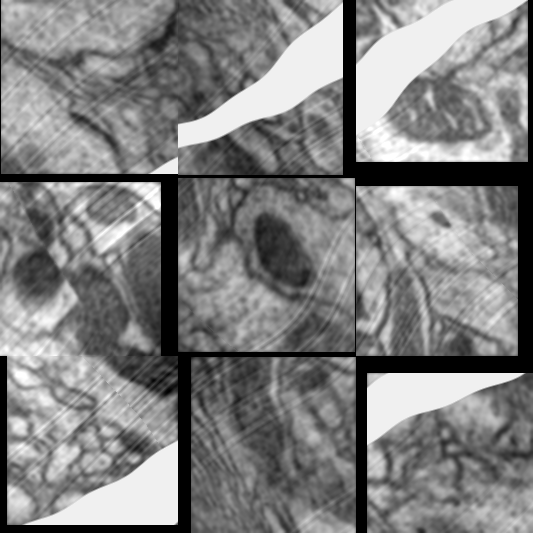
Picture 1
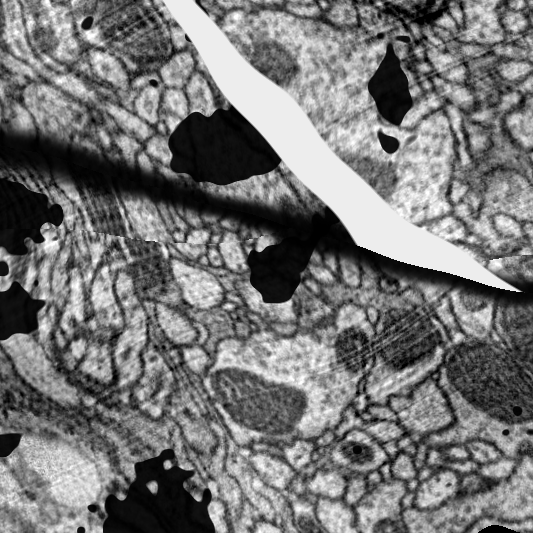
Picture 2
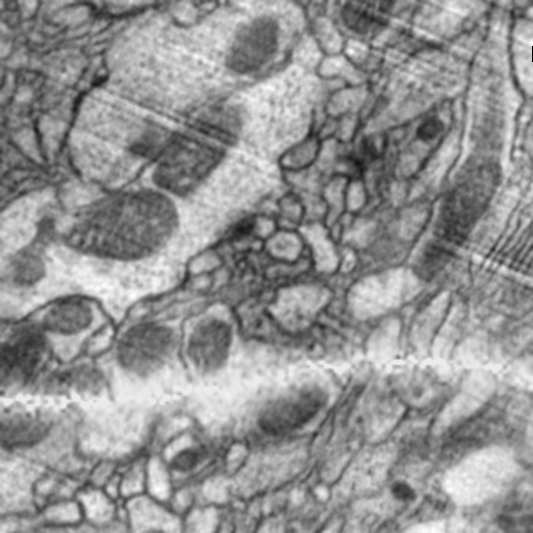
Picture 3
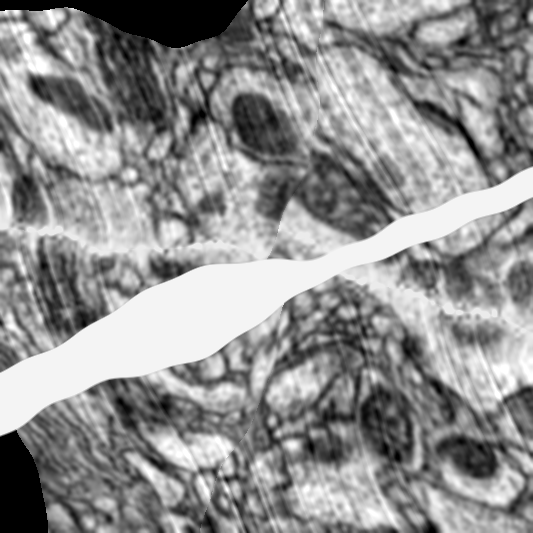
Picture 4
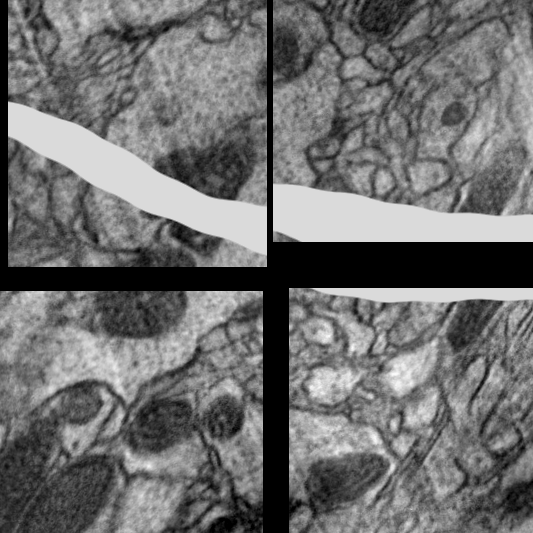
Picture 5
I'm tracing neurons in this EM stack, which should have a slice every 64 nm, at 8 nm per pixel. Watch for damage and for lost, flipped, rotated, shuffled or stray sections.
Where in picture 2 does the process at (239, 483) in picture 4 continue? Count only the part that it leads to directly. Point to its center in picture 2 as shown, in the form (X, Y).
(195, 356)

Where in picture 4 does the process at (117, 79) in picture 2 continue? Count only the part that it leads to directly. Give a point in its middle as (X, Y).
(135, 140)

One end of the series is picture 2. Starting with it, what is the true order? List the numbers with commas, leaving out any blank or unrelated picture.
2, 5, 3, 1, 4

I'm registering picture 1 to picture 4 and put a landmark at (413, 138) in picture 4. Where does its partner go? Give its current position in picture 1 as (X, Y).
(60, 135)

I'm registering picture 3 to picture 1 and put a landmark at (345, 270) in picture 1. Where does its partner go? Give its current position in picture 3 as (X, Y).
(186, 68)

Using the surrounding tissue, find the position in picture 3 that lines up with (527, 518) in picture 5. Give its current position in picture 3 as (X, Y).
(466, 451)

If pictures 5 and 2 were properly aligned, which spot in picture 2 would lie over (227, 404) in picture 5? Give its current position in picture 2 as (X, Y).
(350, 329)

